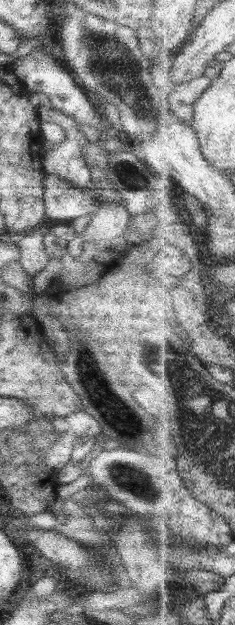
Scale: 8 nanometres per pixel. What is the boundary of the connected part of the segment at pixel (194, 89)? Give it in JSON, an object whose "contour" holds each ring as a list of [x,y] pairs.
{"contour":[[[202,76],[192,82],[180,84],[180,86],[172,88],[172,112],[175,112],[182,123],[192,125],[195,114],[193,105],[214,82],[215,79],[212,80]]]}

